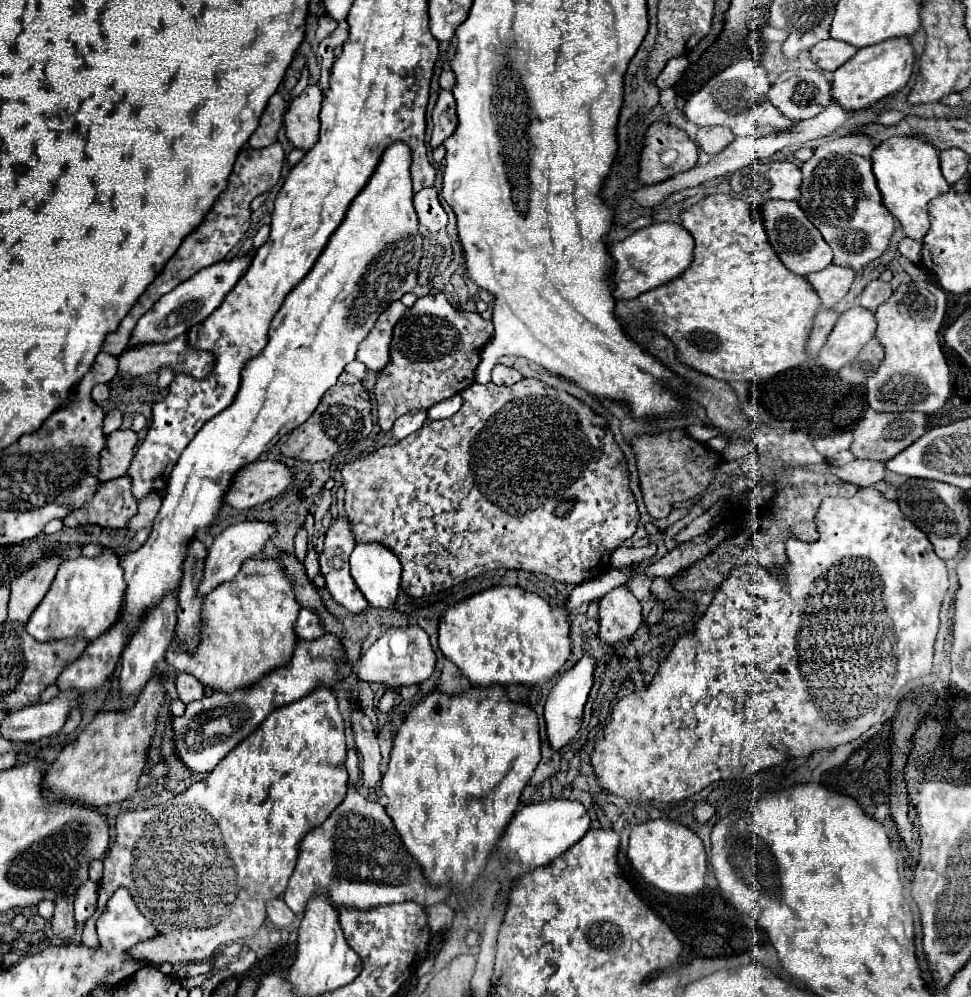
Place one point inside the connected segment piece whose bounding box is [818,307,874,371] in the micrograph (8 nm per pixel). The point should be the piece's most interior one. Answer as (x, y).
(854, 328)

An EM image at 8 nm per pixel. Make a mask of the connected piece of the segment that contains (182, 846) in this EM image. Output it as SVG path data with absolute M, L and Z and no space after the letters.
M320 685L316 687L312 693L308 693L306 697L286 705L286 707L278 707L278 711L272 711L258 727L254 733L250 733L242 743L238 743L238 747L234 747L234 751L230 751L230 755L226 755L222 759L222 763L218 763L218 767L204 777L202 781L194 783L186 793L184 799L182 795L176 795L172 799L170 805L156 805L150 809L142 809L142 811L126 811L120 813L116 817L116 839L112 843L112 847L108 849L108 853L104 855L104 877L98 883L98 909L94 911L94 915L84 923L84 931L82 931L82 943L96 949L98 947L98 937L96 937L96 919L102 915L102 909L106 905L106 901L112 897L112 893L118 887L126 887L130 889L138 909L160 927L160 935L156 939L148 939L146 943L134 947L130 951L132 957L142 959L150 965L160 965L160 963L196 963L196 961L206 961L210 959L210 955L216 949L226 947L228 943L242 939L242 937L250 937L254 935L264 923L266 919L266 901L274 899L274 897L282 897L286 891L286 883L296 867L296 859L298 859L298 851L300 851L300 841L318 825L322 825L328 815L344 801L346 791L348 791L348 773L344 767L346 761L346 743L344 743L344 719L338 711L338 701L336 695L330 687Z

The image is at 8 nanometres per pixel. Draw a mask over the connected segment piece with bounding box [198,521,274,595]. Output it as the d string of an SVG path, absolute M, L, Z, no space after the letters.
M244 521L236 523L228 529L224 529L218 537L214 537L212 549L206 555L206 567L204 567L204 577L202 583L198 585L198 595L210 593L214 587L218 587L224 581L232 581L234 575L240 571L242 561L250 557L262 557L264 545L272 539L274 535L274 525L272 523L262 523L262 521Z

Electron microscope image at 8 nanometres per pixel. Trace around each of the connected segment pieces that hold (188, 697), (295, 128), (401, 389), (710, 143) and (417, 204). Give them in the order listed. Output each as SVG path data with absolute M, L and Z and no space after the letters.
M182 673L176 677L176 691L178 691L178 699L188 703L188 701L200 699L204 695L204 685L196 677Z
M308 85L300 97L296 97L284 115L286 139L298 149L312 149L318 141L318 113L322 103L322 91L318 85Z
M430 293L426 297L416 299L412 307L408 307L406 315L394 325L392 341L390 341L390 363L378 373L376 379L376 401L378 401L378 425L382 431L390 431L392 423L408 411L428 411L432 405L442 399L450 399L456 393L464 391L474 383L474 371L480 363L480 351L490 341L494 333L492 321L480 317L480 313L464 313L456 311L442 293Z
M704 127L698 131L698 145L710 155L716 155L724 147L730 145L734 133L728 127Z
M426 187L414 195L414 209L418 215L419 231L422 235L440 231L448 223L446 211L442 209L434 187Z

